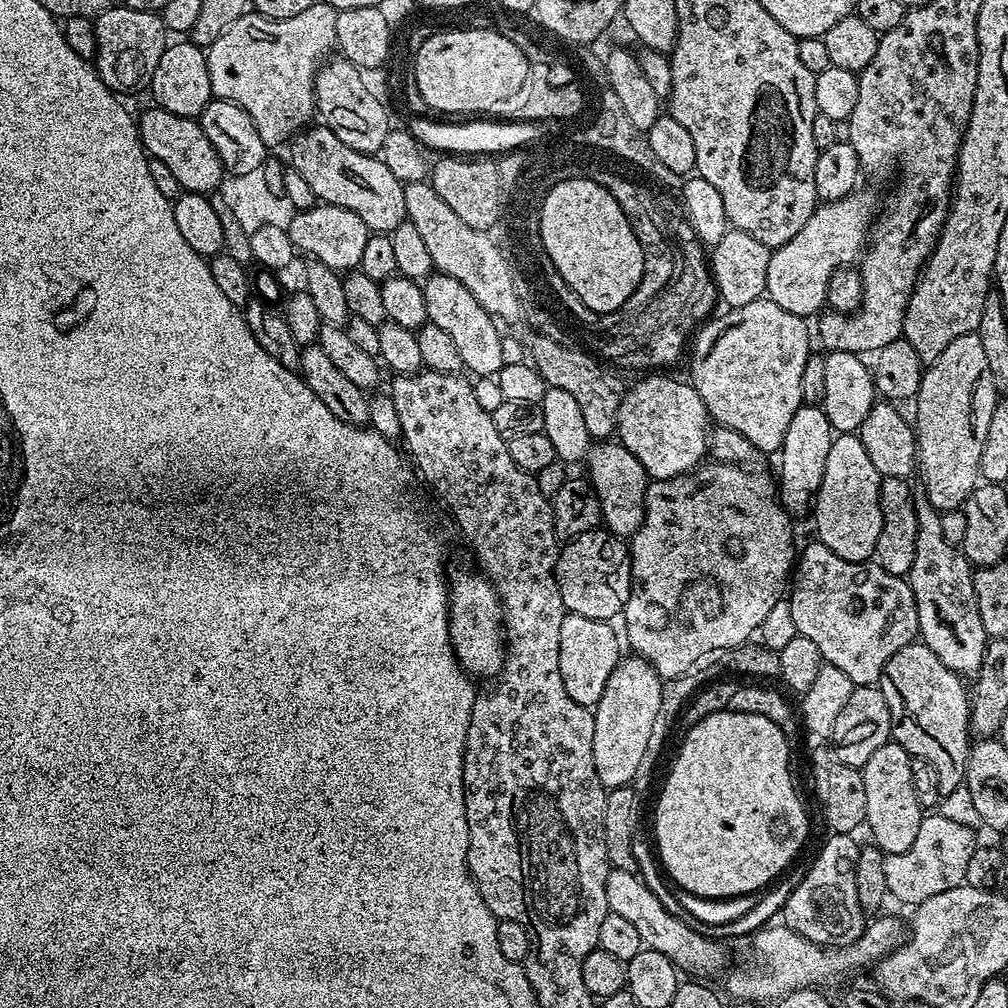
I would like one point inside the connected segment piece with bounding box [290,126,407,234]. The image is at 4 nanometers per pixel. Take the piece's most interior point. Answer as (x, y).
(339, 175)

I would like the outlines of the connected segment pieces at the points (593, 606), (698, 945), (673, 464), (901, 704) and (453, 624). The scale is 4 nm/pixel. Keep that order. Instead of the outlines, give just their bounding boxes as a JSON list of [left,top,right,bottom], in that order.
[[556,528,631,621],[606,868,725,978],[615,374,710,480],[878,642,972,796],[448,572,506,677]]

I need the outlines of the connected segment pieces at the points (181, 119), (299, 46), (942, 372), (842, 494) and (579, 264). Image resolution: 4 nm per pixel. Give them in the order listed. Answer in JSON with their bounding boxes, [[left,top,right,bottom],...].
[[138,106,226,194],[207,2,337,150],[915,332,998,514],[814,434,882,564],[539,180,644,314]]

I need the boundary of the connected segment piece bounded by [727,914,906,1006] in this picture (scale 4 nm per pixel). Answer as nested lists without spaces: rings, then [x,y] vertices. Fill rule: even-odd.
[[[880,914],[875,917],[876,920],[867,925],[858,939],[853,944],[847,944],[841,948],[823,948],[821,944],[810,942],[806,938],[802,938],[802,934],[798,934],[793,928],[787,926],[779,926],[780,928],[772,928],[776,926],[765,926],[751,937],[752,954],[754,960],[752,964],[744,964],[741,968],[736,968],[732,973],[729,971],[728,976],[728,992],[733,996],[736,1002],[741,1000],[753,1000],[757,1006],[764,1004],[771,1005],[773,1002],[781,1000],[786,994],[797,992],[803,988],[823,989],[823,984],[832,984],[835,980],[840,980],[843,976],[852,976],[855,972],[860,972],[863,968],[871,969],[877,964],[882,957],[888,952],[892,952],[902,943],[906,936],[906,924],[899,920],[896,916],[884,916]]]

